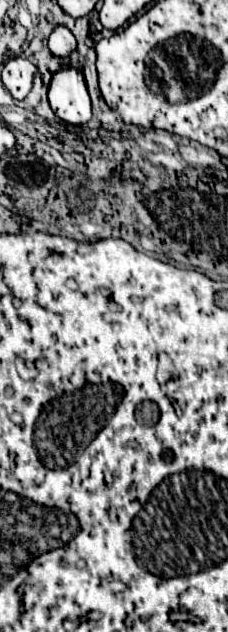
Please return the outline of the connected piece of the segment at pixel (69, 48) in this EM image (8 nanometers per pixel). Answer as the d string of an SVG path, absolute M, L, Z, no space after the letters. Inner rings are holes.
M58 26L58 28L54 28L54 32L50 34L48 46L50 46L50 52L52 52L54 56L64 56L64 58L68 58L68 56L76 50L76 38L72 36L72 32L70 32L68 28Z

